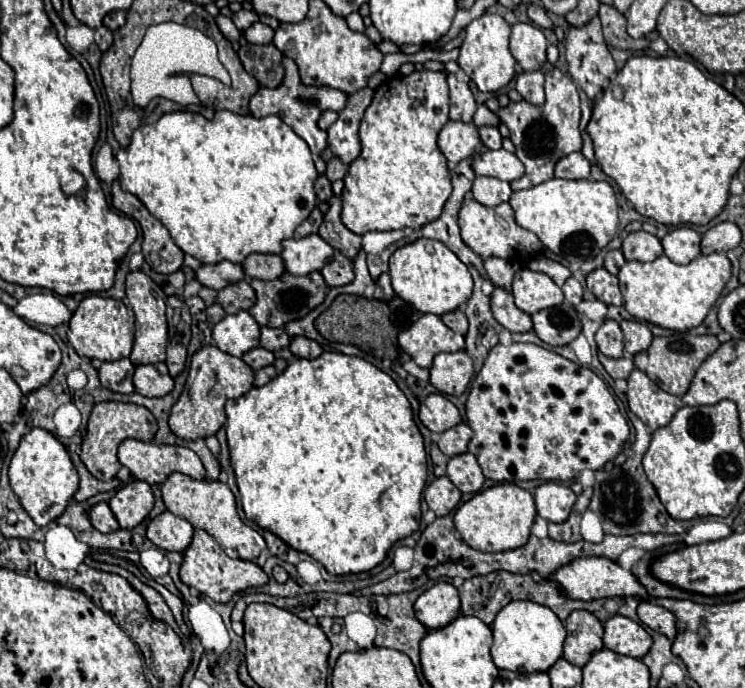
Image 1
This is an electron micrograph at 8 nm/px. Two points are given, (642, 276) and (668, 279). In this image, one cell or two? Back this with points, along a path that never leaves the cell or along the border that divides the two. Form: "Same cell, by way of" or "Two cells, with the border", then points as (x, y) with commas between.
Same cell, by way of (655, 277)

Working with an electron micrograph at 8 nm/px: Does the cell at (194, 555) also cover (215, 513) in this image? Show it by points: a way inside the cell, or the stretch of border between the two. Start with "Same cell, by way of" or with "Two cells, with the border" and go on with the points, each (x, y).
Two cells, with the border (194, 529), (201, 528), (201, 530), (205, 530), (207, 534), (213, 536), (227, 556), (234, 559), (255, 561)

